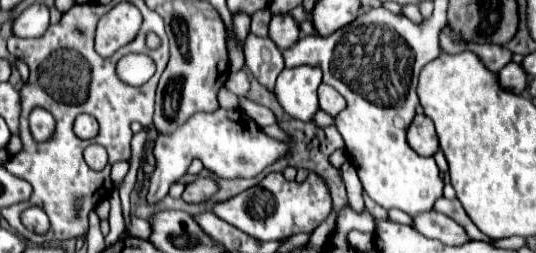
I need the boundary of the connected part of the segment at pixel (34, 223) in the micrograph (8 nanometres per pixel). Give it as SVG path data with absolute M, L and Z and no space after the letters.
M26 208L24 212L22 212L22 224L28 228L28 230L32 230L32 232L36 232L36 234L46 234L48 230L50 230L50 220L48 220L48 216L40 210L40 208Z

